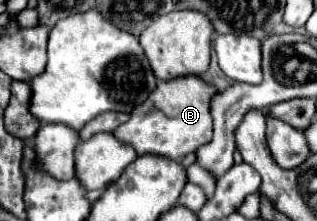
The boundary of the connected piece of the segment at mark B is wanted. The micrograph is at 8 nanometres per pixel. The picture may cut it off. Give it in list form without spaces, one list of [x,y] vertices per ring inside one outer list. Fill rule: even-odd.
[[[183,75],[169,81],[157,81],[155,91],[133,109],[127,123],[115,129],[117,139],[135,147],[139,155],[155,153],[169,159],[183,159],[187,153],[193,153],[195,147],[205,145],[213,135],[211,119],[211,99],[217,95],[217,87],[203,81],[199,75]],[[179,147],[179,149],[165,149]]]

